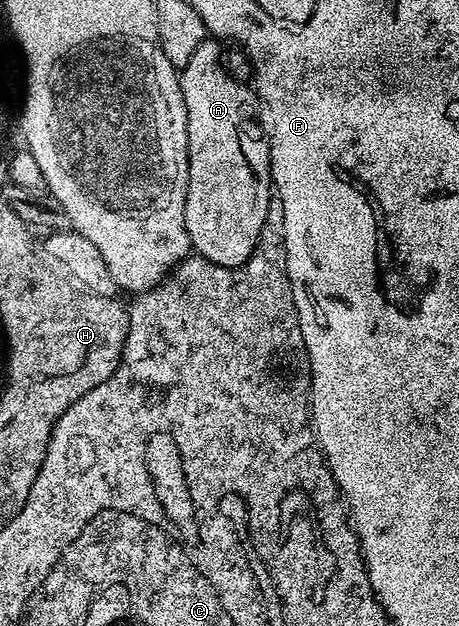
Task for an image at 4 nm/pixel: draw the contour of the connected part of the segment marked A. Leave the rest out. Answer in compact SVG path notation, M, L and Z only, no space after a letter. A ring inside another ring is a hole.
M205 40L202 45L194 52L194 56L190 56L190 60L184 67L182 67L182 73L180 74L180 87L182 88L182 96L184 97L184 103L186 104L186 120L188 121L188 191L186 192L186 232L190 236L190 240L192 241L192 250L195 251L197 255L201 258L205 258L206 260L210 260L214 264L218 264L219 266L240 266L244 263L247 258L249 258L254 252L254 248L258 244L258 240L260 239L260 233L262 232L262 224L266 220L266 212L268 211L268 205L270 204L270 200L274 196L274 187L272 184L272 161L270 160L270 156L268 155L268 135L266 133L265 127L262 125L261 119L260 122L256 119L256 106L258 110L258 99L254 93L253 87L251 85L243 86L242 83L239 82L238 79L235 78L234 75L228 74L228 70L226 67L220 63L220 47L221 43L216 40Z

